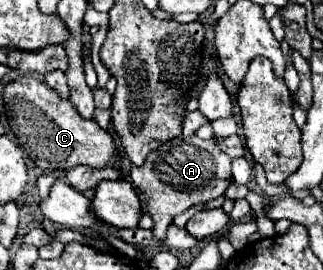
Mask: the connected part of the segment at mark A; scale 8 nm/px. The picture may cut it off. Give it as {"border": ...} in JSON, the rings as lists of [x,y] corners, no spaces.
{"border":[[[196,135],[176,137],[166,141],[158,151],[152,151],[142,167],[132,167],[130,179],[140,191],[146,211],[154,217],[154,235],[164,237],[174,215],[184,213],[192,205],[204,205],[226,193],[232,183],[230,157],[222,153],[214,139],[204,141]]]}

